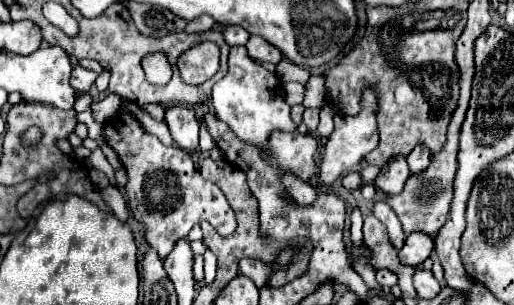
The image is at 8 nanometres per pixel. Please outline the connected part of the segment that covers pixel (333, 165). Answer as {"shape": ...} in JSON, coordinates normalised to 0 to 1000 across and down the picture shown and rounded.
{"shape":[[[708,298],[704,364],[693,384],[654,384],[650,436],[634,462],[630,515],[626,515],[626,534],[623,534],[626,607],[642,613],[669,561],[681,561],[685,548],[693,548],[735,475],[735,430],[732,430],[732,384],[728,384],[732,357],[735,357],[732,311],[724,298]]]}

